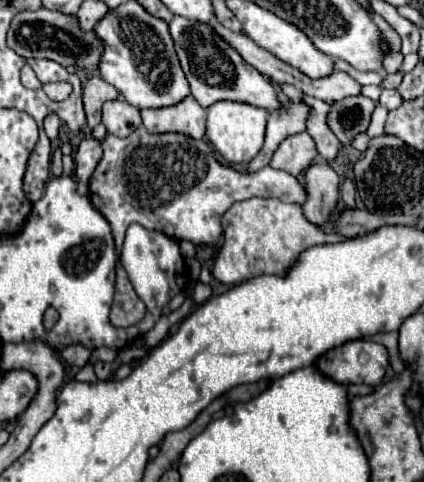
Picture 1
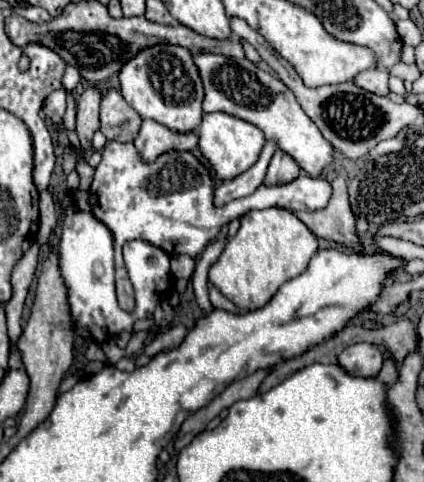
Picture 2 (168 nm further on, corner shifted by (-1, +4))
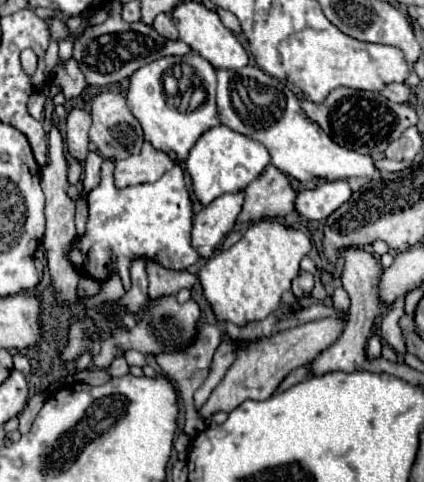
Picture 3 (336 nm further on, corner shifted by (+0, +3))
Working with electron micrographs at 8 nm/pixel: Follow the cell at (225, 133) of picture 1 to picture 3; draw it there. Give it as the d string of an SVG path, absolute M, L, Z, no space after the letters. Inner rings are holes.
M215 125L197 139L195 147L189 151L185 165L193 179L193 189L197 199L203 205L207 205L223 193L235 193L239 189L245 189L251 183L251 179L257 179L261 175L261 171L269 161L271 157L263 147L263 143L243 133L231 131L227 125Z

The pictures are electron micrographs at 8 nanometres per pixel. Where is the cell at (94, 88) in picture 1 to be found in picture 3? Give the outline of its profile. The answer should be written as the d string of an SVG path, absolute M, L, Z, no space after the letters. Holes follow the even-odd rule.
M71 109L67 115L67 151L77 159L85 161L87 145L89 145L89 127L91 127L91 113L85 109Z

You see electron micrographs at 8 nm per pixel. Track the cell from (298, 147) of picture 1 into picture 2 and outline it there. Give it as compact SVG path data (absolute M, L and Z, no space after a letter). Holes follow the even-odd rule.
M276 150L274 156L272 156L272 160L270 160L270 166L268 166L268 172L266 172L264 184L266 184L266 186L286 184L286 182L296 180L298 174L300 174L298 164L296 164L288 154Z

